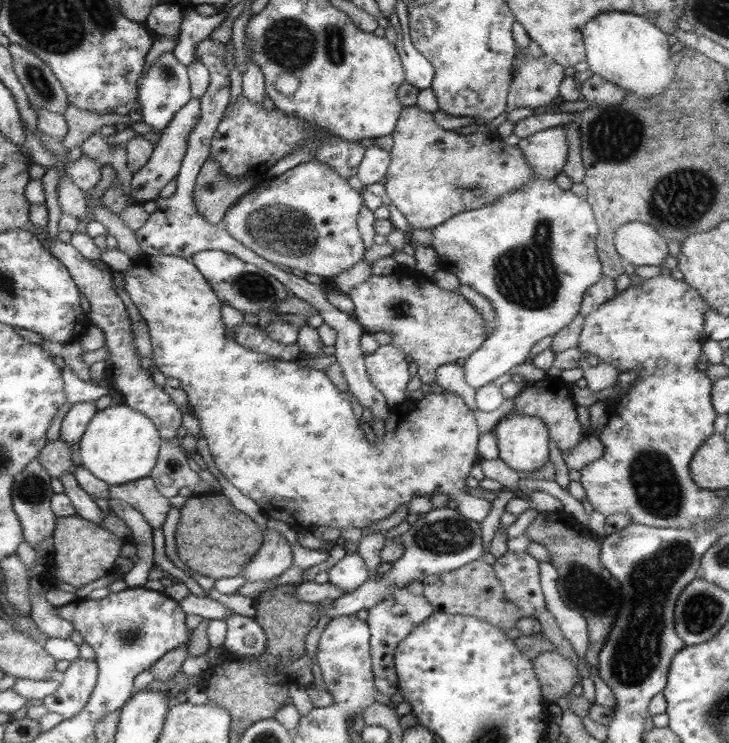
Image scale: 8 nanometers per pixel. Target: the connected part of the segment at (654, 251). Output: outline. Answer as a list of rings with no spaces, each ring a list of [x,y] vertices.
[[[633,221],[619,225],[613,235],[614,250],[634,266],[655,267],[668,255],[666,238],[647,223]]]

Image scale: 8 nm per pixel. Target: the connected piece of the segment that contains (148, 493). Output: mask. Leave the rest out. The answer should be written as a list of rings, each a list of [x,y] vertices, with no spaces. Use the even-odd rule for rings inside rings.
[[[139,478],[126,485],[108,486],[109,499],[123,500],[137,510],[151,528],[161,529],[169,512],[168,498],[159,494],[151,478]]]

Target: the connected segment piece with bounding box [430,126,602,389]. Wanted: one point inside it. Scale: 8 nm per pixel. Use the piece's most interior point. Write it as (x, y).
(532, 255)

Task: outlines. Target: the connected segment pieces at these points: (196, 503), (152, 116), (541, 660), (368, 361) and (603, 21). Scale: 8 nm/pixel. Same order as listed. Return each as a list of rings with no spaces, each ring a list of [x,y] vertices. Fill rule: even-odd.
[[[220,492],[196,494],[185,499],[179,509],[179,520],[175,529],[175,547],[177,558],[191,571],[216,580],[237,576],[247,563],[262,547],[263,534],[257,524],[247,515],[236,510],[229,499]]]
[[[172,52],[161,53],[157,60],[149,66],[139,84],[136,106],[142,114],[142,121],[149,128],[160,133],[169,124],[175,112],[189,99],[191,99],[190,82],[186,74],[186,67],[177,62]]]
[[[554,650],[539,653],[532,662],[543,698],[549,703],[555,704],[559,696],[569,694],[580,678],[577,668]]]
[[[379,345],[373,354],[364,357],[369,382],[384,396],[390,408],[405,400],[405,384],[409,380],[407,362],[395,345]]]
[[[623,11],[603,12],[589,20],[581,31],[585,43],[584,60],[593,76],[601,76],[637,97],[664,94],[667,83],[674,77],[674,66],[666,32],[649,19]]]

